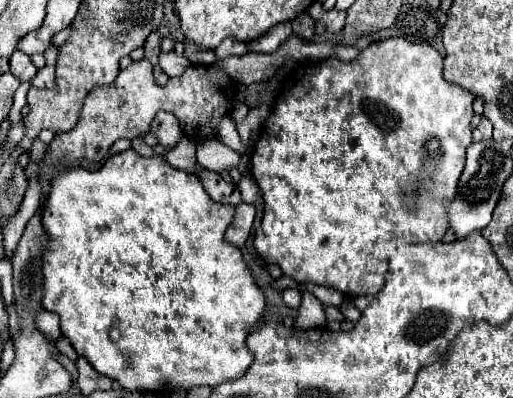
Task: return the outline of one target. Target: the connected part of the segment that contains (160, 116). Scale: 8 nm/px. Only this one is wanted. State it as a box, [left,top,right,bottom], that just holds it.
[150,111,182,149]

